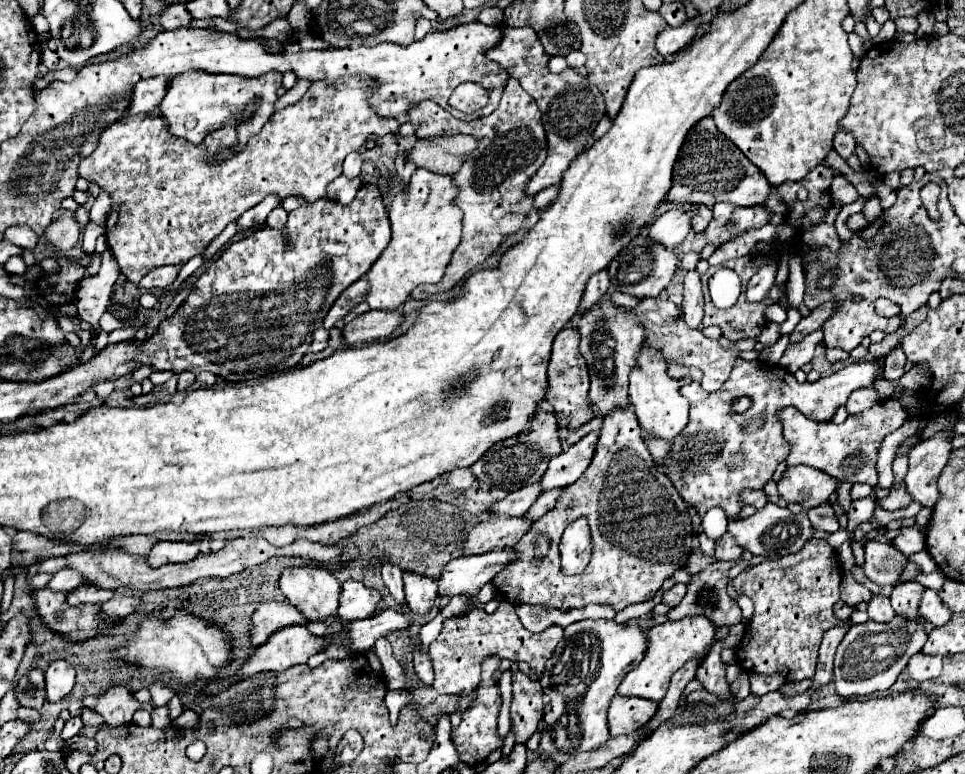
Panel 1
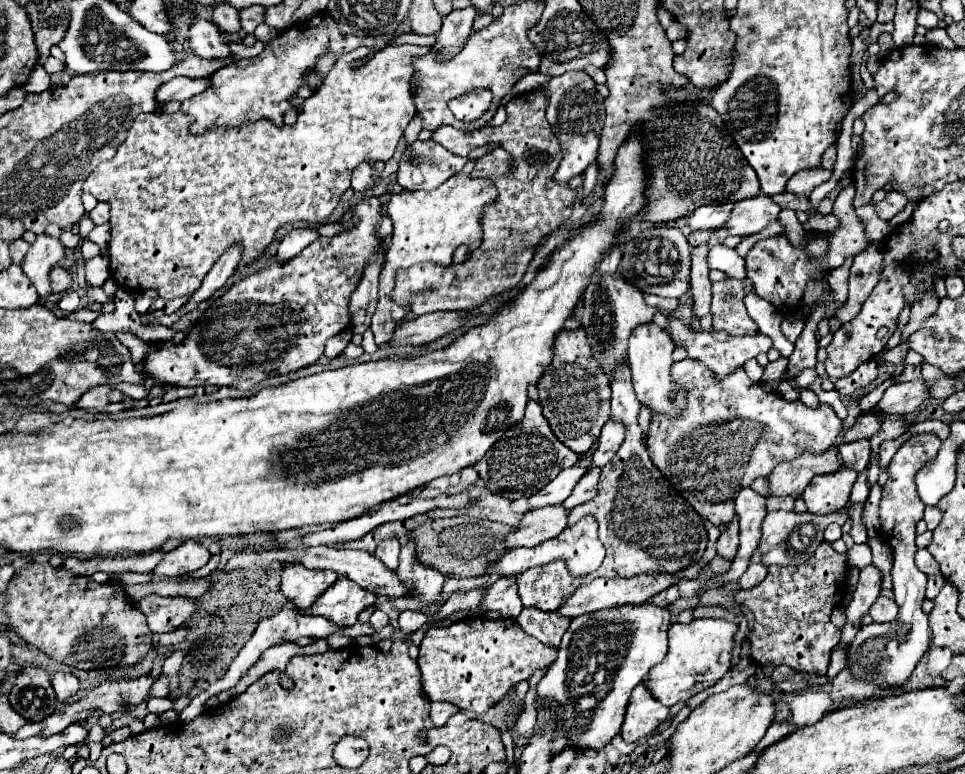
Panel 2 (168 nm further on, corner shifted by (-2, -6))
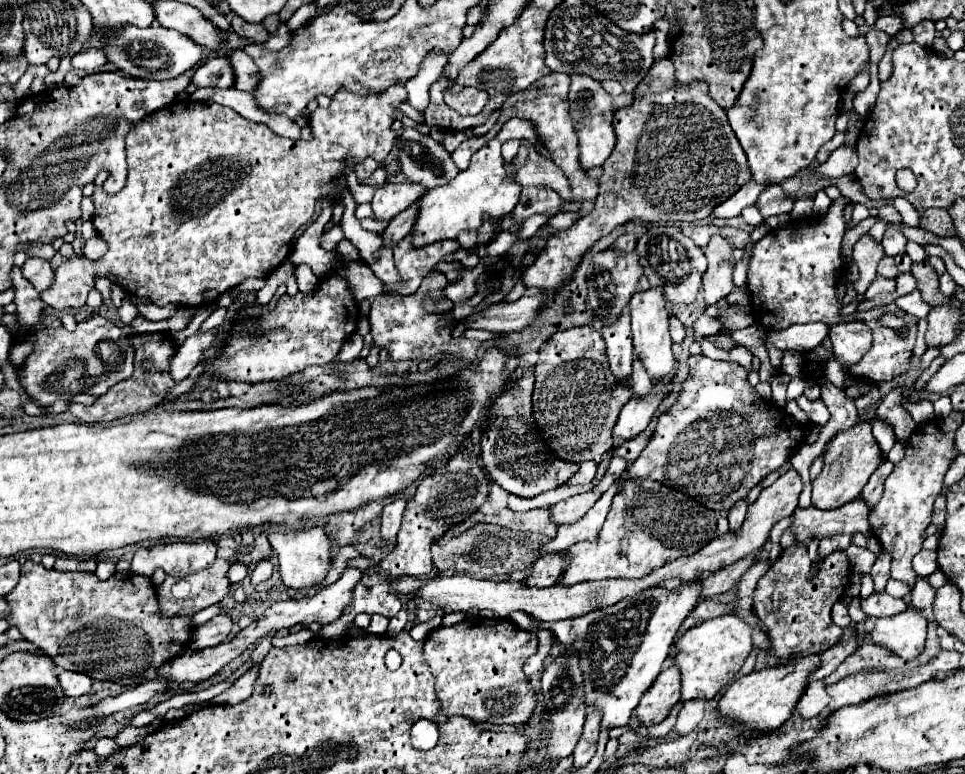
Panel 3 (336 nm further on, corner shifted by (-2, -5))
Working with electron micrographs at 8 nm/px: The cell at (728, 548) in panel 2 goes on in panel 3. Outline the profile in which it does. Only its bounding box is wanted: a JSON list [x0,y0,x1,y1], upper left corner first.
[729,498,749,532]

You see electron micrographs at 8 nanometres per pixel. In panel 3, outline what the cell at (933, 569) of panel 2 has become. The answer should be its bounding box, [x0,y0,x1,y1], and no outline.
[913,550,939,576]

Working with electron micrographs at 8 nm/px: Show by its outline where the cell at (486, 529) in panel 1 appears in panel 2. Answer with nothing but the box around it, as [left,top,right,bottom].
[505,505,567,549]

